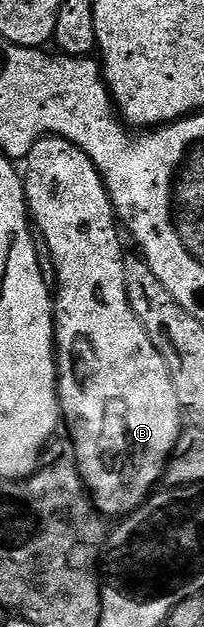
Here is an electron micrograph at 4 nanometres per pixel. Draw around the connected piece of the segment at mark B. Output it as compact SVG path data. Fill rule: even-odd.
M49 134L29 145L24 167L26 167L26 172L24 168L24 187L28 212L36 228L42 231L44 238L48 240L48 247L52 252L52 262L55 263L56 291L53 293L52 299L54 302L54 346L58 362L58 407L60 416L64 421L64 428L66 426L67 430L70 431L70 440L74 443L75 458L73 457L73 459L76 461L78 473L82 476L82 482L86 485L87 493L92 497L93 507L97 511L99 508L102 512L120 512L119 514L122 514L135 503L134 483L141 478L142 471L145 468L152 467L153 464L160 463L173 450L174 443L178 440L178 431L182 428L184 412L179 405L178 395L174 393L170 371L160 354L160 350L156 350L152 338L148 338L144 326L136 318L136 314L128 302L128 290L124 282L124 266L126 265L127 253L122 252L122 240L118 237L120 224L116 219L114 203L110 201L110 195L106 193L106 186L102 182L102 176L98 173L97 166L90 161L88 154L71 140Z

